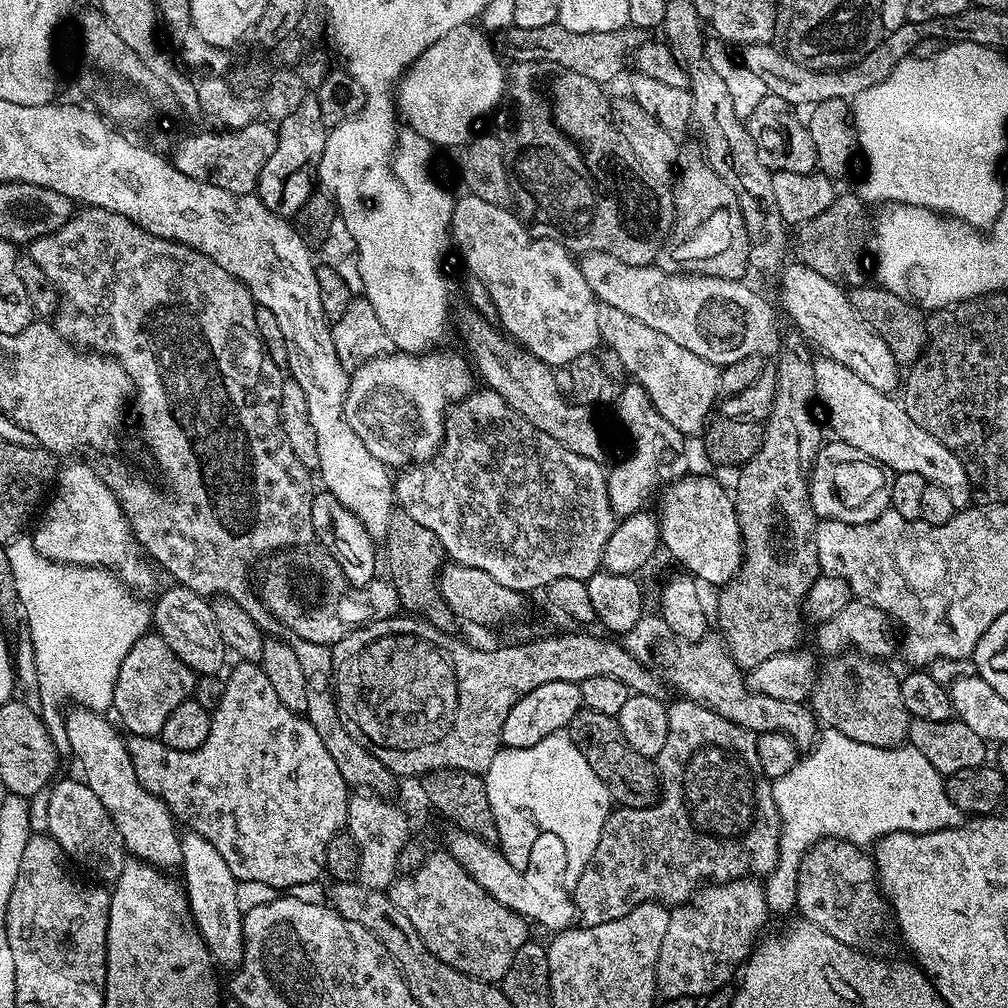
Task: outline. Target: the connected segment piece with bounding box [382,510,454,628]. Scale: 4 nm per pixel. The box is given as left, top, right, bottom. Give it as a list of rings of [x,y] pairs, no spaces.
[[[403,510],[393,511],[388,537],[382,542],[382,550],[388,554],[387,575],[396,587],[396,593],[400,595],[401,605],[405,609],[409,608],[409,613],[421,612],[436,628],[450,627],[454,623],[454,617],[441,598],[438,587],[438,573],[446,563],[446,553],[434,530],[426,530],[426,526],[414,522],[414,518],[410,518],[410,514]]]

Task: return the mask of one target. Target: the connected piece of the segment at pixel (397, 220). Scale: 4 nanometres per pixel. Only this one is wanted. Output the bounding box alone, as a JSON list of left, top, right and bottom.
[318,92,454,354]

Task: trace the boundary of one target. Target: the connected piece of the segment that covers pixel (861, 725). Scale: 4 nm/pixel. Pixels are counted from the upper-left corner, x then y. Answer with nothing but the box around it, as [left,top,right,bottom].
[810,654,910,748]

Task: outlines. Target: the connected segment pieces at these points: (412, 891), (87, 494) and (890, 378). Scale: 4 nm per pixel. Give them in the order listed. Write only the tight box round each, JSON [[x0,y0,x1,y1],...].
[[387,851,529,982],[31,464,153,590],[779,264,901,393]]

